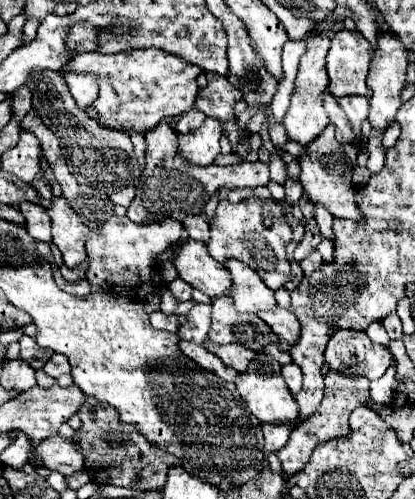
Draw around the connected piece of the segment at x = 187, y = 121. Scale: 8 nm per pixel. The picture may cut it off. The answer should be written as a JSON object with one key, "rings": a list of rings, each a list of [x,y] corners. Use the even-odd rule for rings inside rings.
{"rings":[[[192,109],[188,113],[182,113],[180,119],[178,119],[178,123],[176,123],[176,131],[178,133],[188,133],[188,131],[200,127],[204,119],[206,119],[206,115],[202,115],[198,109]]]}

